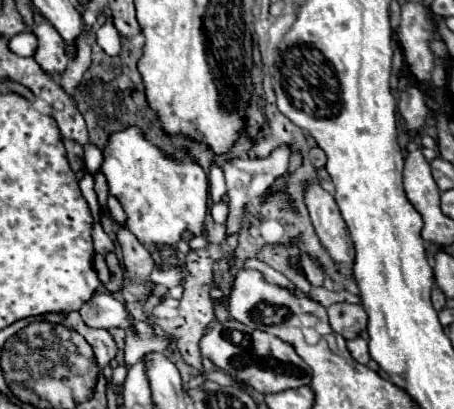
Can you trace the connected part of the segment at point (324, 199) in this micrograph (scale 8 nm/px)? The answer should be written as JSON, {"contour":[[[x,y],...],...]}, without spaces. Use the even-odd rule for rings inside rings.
{"contour":[[[309,185],[305,191],[305,203],[313,221],[313,227],[319,235],[321,245],[331,255],[333,263],[347,263],[347,267],[353,267],[355,249],[353,241],[349,237],[347,225],[339,213],[339,207],[335,199],[319,185]]]}

